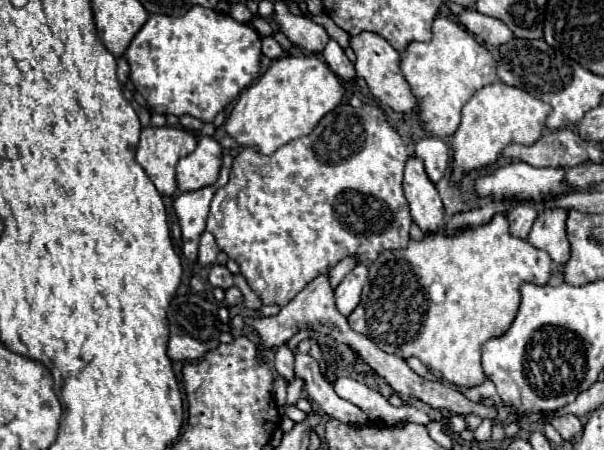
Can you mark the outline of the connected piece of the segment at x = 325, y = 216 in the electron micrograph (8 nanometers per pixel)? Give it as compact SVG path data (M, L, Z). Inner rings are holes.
M340 104L332 112L328 112L308 136L302 136L298 140L292 140L292 142L284 144L272 156L262 156L252 148L242 148L240 154L234 158L234 164L230 168L228 184L214 194L214 200L210 204L210 216L208 216L208 228L206 230L214 234L218 248L222 252L226 252L228 258L238 262L242 276L248 280L250 288L256 292L256 296L264 304L286 306L298 292L302 292L306 288L306 284L310 284L316 276L328 274L340 260L344 260L348 256L354 258L358 264L364 264L364 262L374 262L384 250L406 248L406 244L410 240L408 230L412 226L408 200L404 198L404 190L402 190L402 178L404 178L406 160L408 160L406 146L402 144L398 132L386 122L386 116L384 116L384 112L380 108L368 106L368 104L362 104L360 108L354 108L350 104Z

